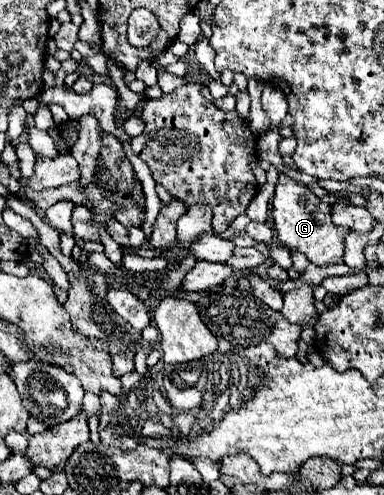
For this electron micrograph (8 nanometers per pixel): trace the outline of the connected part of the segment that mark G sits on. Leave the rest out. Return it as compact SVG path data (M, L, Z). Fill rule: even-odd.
M285 173L279 175L275 195L273 195L273 209L271 209L273 229L283 245L301 251L311 263L319 267L343 263L345 237L351 233L349 229L337 227L331 221L331 211L333 211L333 205L323 203L307 185L293 181Z

